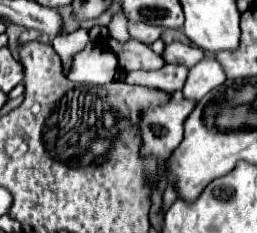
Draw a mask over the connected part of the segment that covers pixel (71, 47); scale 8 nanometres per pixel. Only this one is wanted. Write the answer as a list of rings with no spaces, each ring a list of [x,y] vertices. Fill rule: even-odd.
[[[81,28],[81,30],[75,30],[75,32],[67,34],[67,36],[55,36],[55,38],[51,38],[51,44],[53,44],[55,52],[57,52],[57,54],[61,56],[61,60],[63,60],[65,74],[67,74],[69,64],[71,64],[71,54],[83,50],[87,42],[89,42],[88,30],[83,30],[83,28]]]

